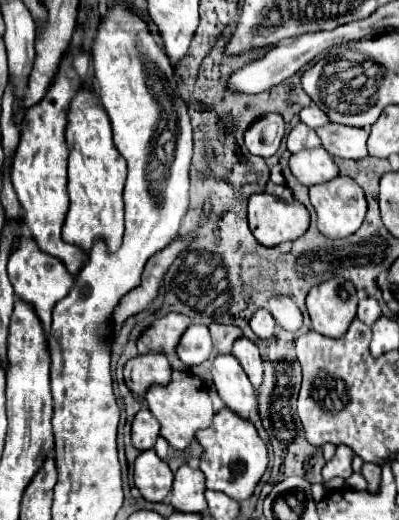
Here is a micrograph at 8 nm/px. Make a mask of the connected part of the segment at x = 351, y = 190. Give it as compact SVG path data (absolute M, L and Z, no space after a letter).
M338 176L324 184L314 184L310 188L310 202L318 216L318 228L328 238L346 238L350 234L354 234L366 216L364 190L348 176Z

